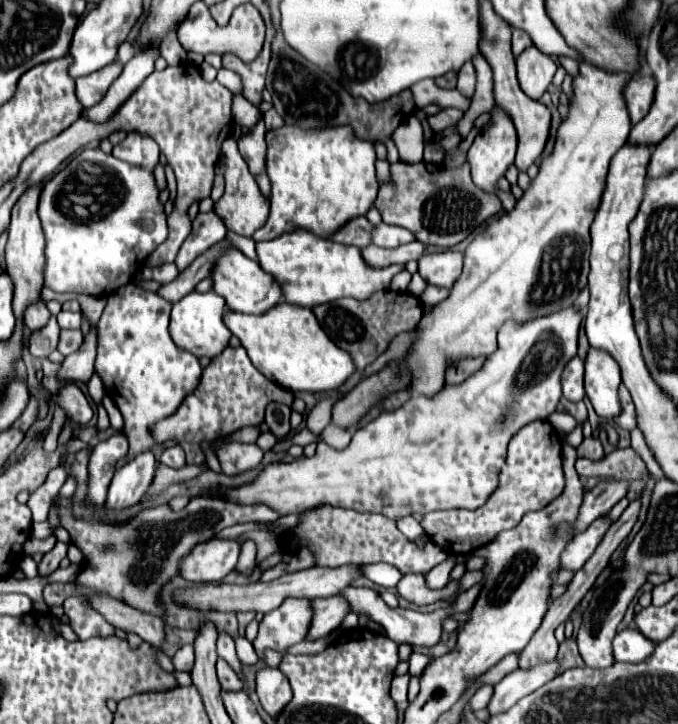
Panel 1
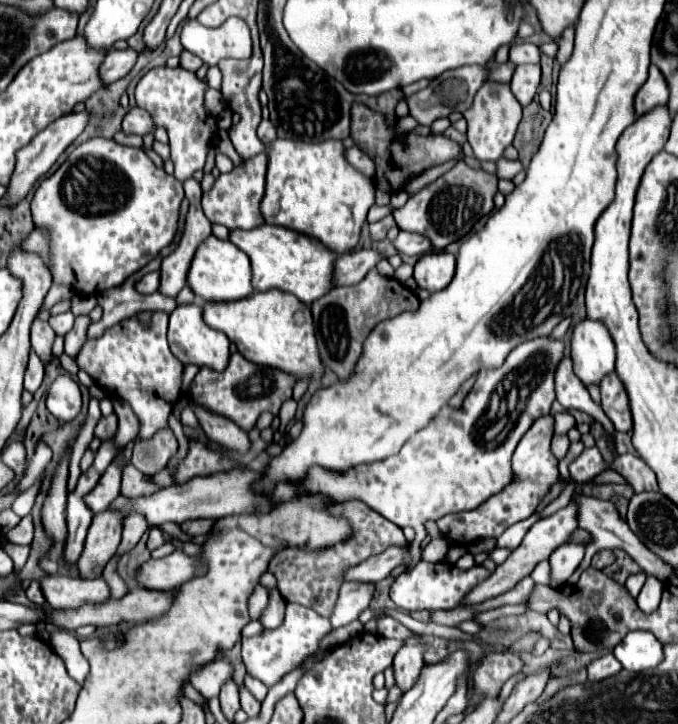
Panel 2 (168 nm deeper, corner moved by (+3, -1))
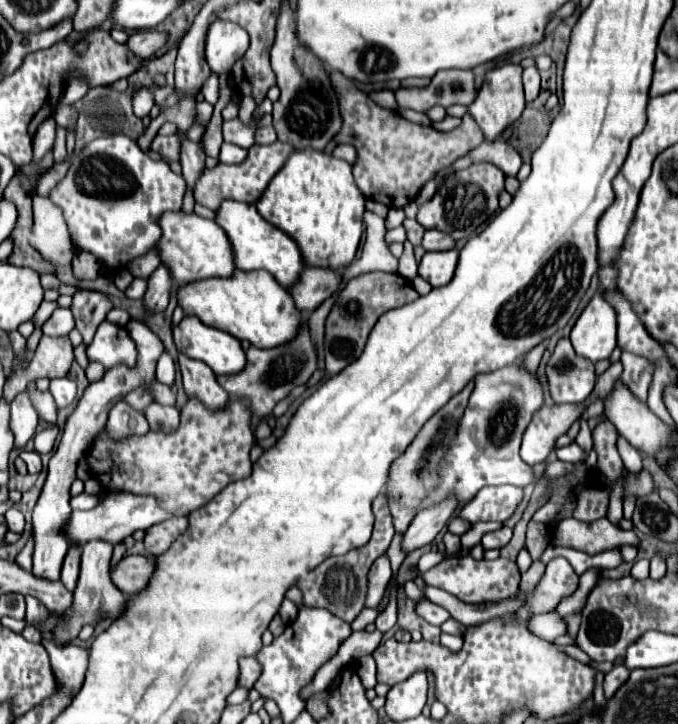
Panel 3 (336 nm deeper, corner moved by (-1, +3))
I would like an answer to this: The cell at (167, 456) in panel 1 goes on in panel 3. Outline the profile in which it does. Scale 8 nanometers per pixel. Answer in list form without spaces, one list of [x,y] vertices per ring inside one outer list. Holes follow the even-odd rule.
[[[153,402],[145,408],[145,418],[155,432],[175,432],[179,426],[179,410],[175,406],[161,406]]]

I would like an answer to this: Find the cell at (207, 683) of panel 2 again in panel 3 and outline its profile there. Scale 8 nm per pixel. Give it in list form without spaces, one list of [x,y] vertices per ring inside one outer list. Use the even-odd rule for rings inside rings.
[[[255,658],[241,660],[241,676],[239,676],[241,686],[253,688],[253,684],[257,682],[259,676],[261,676],[261,664]]]

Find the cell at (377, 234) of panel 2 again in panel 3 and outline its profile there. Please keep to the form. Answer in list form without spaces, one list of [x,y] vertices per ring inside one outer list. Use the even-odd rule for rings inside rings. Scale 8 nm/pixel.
[[[405,220],[405,224],[403,224],[405,228],[407,228],[407,238],[409,238],[409,242],[417,248],[417,246],[421,246],[421,240],[423,240],[423,234],[425,234],[425,228],[417,222],[417,220]]]

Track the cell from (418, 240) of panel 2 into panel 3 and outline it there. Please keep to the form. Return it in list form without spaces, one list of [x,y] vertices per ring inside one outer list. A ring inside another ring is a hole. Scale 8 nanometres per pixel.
[[[427,230],[423,236],[425,250],[455,250],[455,246],[457,246],[457,242],[441,230]]]

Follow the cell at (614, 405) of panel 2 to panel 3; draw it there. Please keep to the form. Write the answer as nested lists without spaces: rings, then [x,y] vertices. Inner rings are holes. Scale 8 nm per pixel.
[[[623,352],[621,354],[621,362],[623,362],[623,374],[621,374],[621,382],[639,396],[639,400],[647,400],[647,392],[649,392],[649,384],[653,380],[653,372],[655,372],[655,364],[649,362],[645,356],[641,354],[633,354],[633,352]]]

